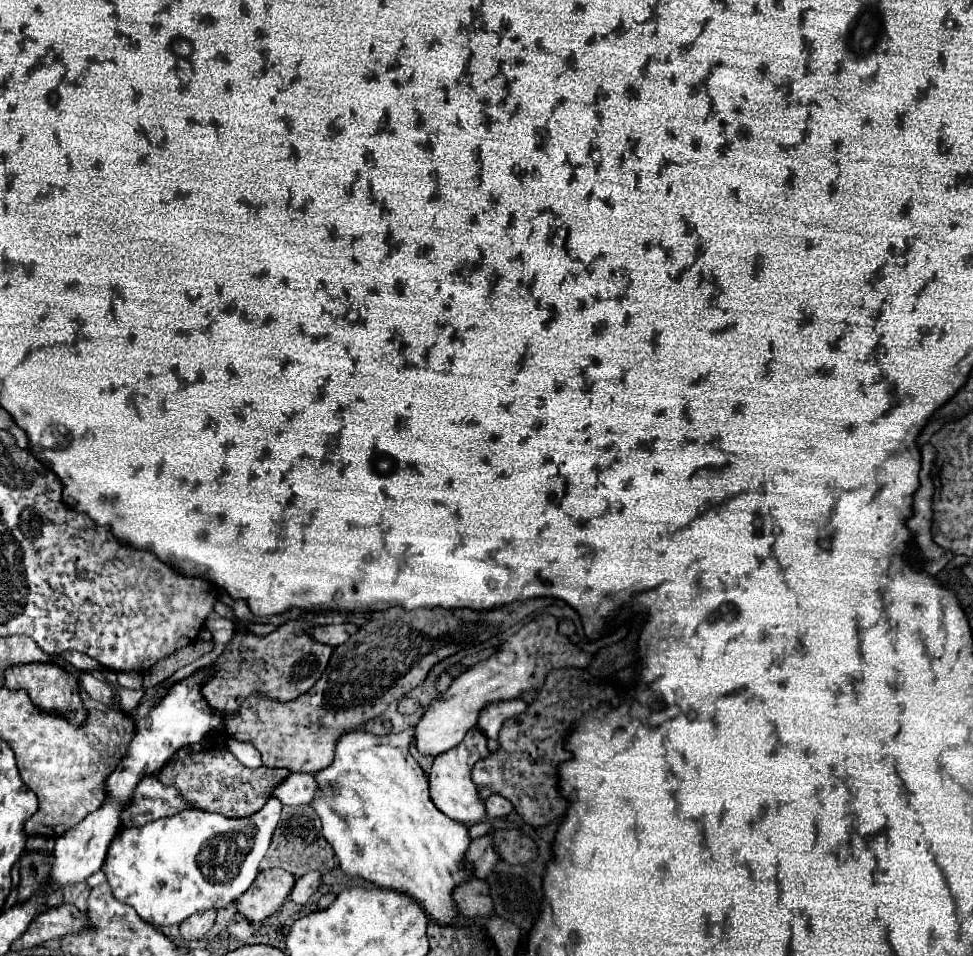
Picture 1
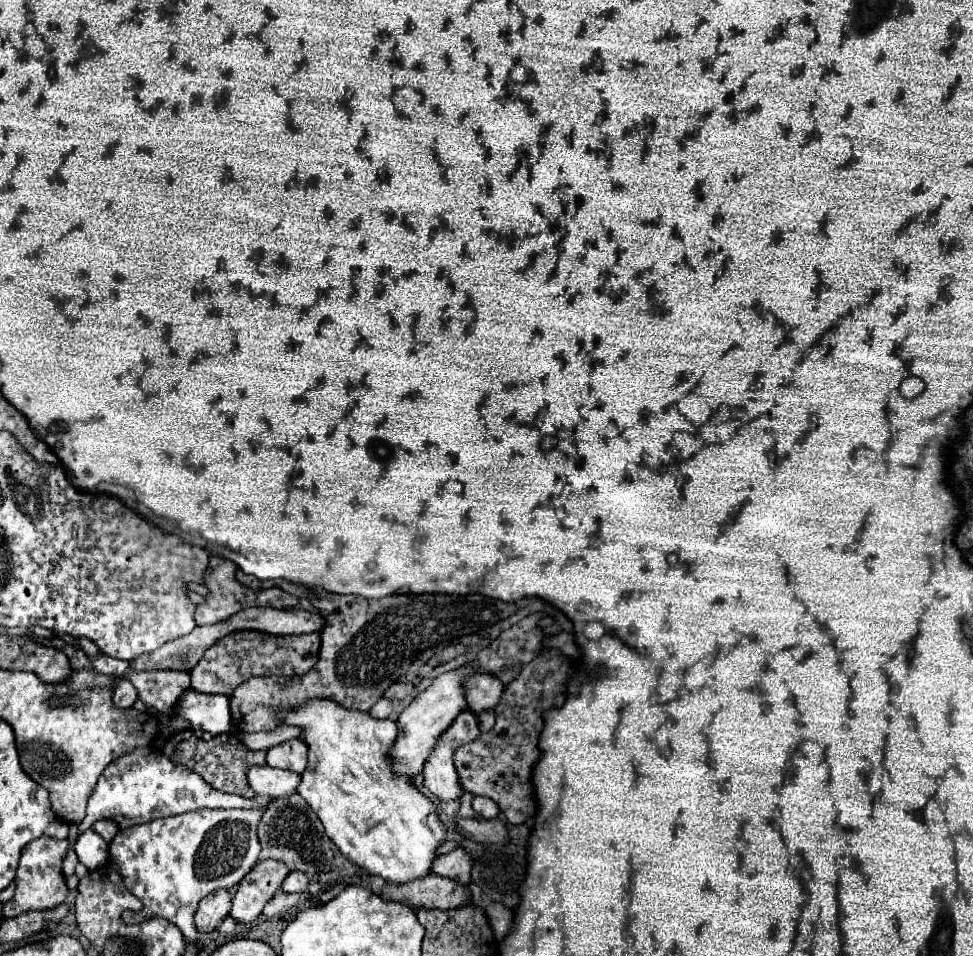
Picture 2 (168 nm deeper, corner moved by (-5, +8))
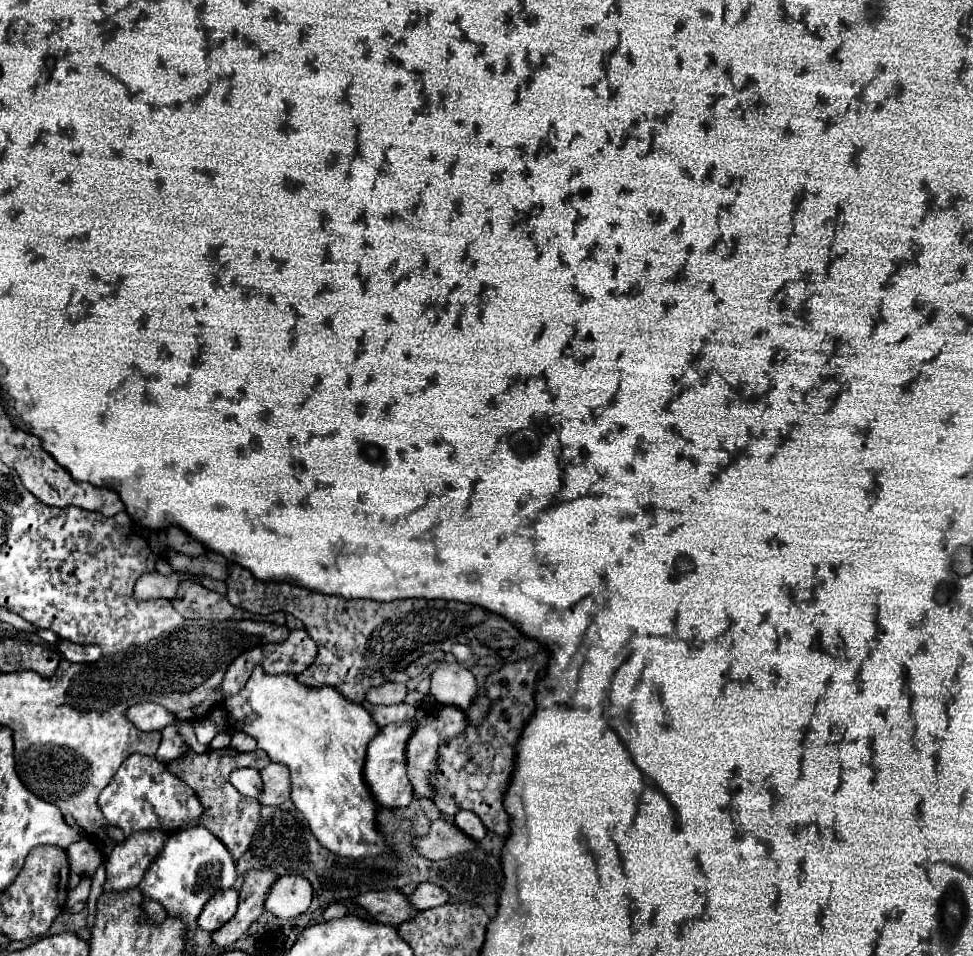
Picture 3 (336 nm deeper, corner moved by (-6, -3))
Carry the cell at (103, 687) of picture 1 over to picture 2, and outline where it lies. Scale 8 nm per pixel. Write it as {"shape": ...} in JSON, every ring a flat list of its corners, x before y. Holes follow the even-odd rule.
{"shape":[[118,679,114,685,114,691,112,691,114,705,126,709,126,707,132,707,136,699,138,699,138,691,134,689,134,685,128,679]]}

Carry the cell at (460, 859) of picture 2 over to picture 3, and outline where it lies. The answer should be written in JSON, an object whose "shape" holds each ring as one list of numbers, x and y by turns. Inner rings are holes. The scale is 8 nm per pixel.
{"shape":[[421,884,417,886,417,890,409,896,409,904,415,910,427,910,427,908,435,908,441,906,449,900,447,892,443,892,441,888,435,888,435,884]]}

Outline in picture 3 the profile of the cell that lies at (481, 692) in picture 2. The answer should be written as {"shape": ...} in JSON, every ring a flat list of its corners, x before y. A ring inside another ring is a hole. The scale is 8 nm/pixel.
{"shape":[[439,664,431,674,429,694,443,704,455,704,455,708,467,710,477,694,475,678,459,664]]}

